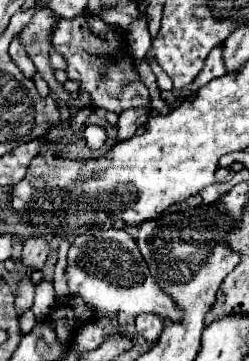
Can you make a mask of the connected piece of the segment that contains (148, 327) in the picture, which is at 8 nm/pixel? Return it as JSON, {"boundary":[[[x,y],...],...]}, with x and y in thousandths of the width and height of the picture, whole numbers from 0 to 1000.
{"boundary":[[[558,870],[542,881],[542,898],[550,898],[550,925],[574,931],[606,953],[606,947],[622,947],[639,936],[655,886],[631,881],[622,870]]]}

